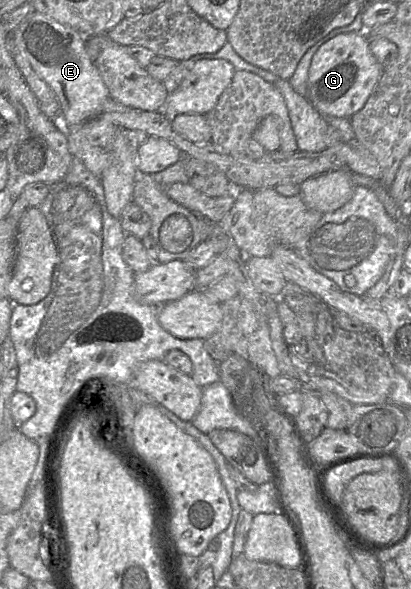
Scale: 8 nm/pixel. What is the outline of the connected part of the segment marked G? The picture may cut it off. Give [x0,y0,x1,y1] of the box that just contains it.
[307,33,384,118]

